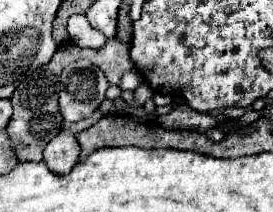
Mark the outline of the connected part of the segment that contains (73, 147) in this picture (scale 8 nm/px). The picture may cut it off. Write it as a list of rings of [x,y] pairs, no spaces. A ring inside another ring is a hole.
[[[61,131],[45,147],[45,163],[57,175],[67,175],[79,163],[81,147],[71,131]]]

